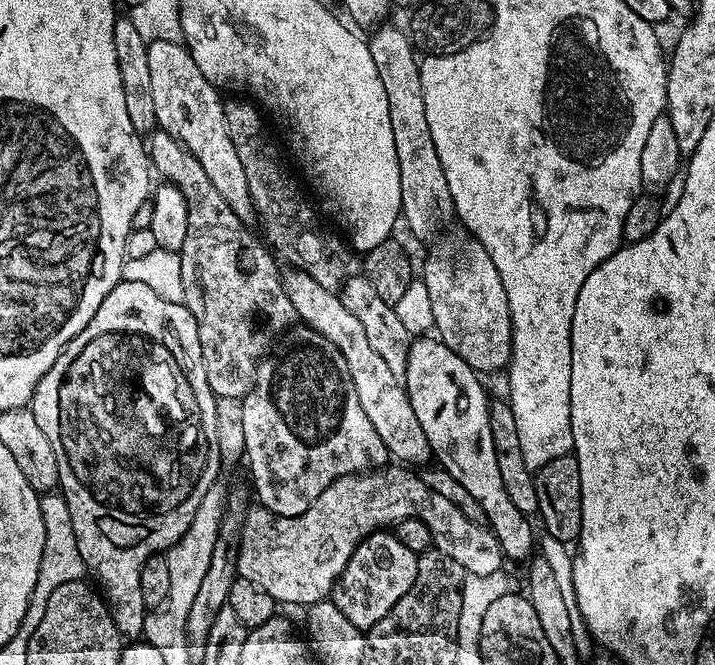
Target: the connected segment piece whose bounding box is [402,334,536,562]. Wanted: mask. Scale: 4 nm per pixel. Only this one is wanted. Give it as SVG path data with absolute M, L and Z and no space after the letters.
M435 335L420 336L411 341L406 358L406 374L402 378L404 389L408 391L410 406L414 406L414 415L418 417L422 430L426 430L428 447L431 455L436 456L435 463L445 472L458 478L462 486L470 493L470 498L482 506L487 527L498 538L498 546L504 551L505 561L527 561L533 555L532 547L536 544L536 536L532 533L532 524L529 517L514 502L510 502L510 494L506 494L506 486L502 486L502 474L498 474L498 458L494 458L494 437L490 434L490 396L484 393L480 385L481 377L450 346L446 346Z

